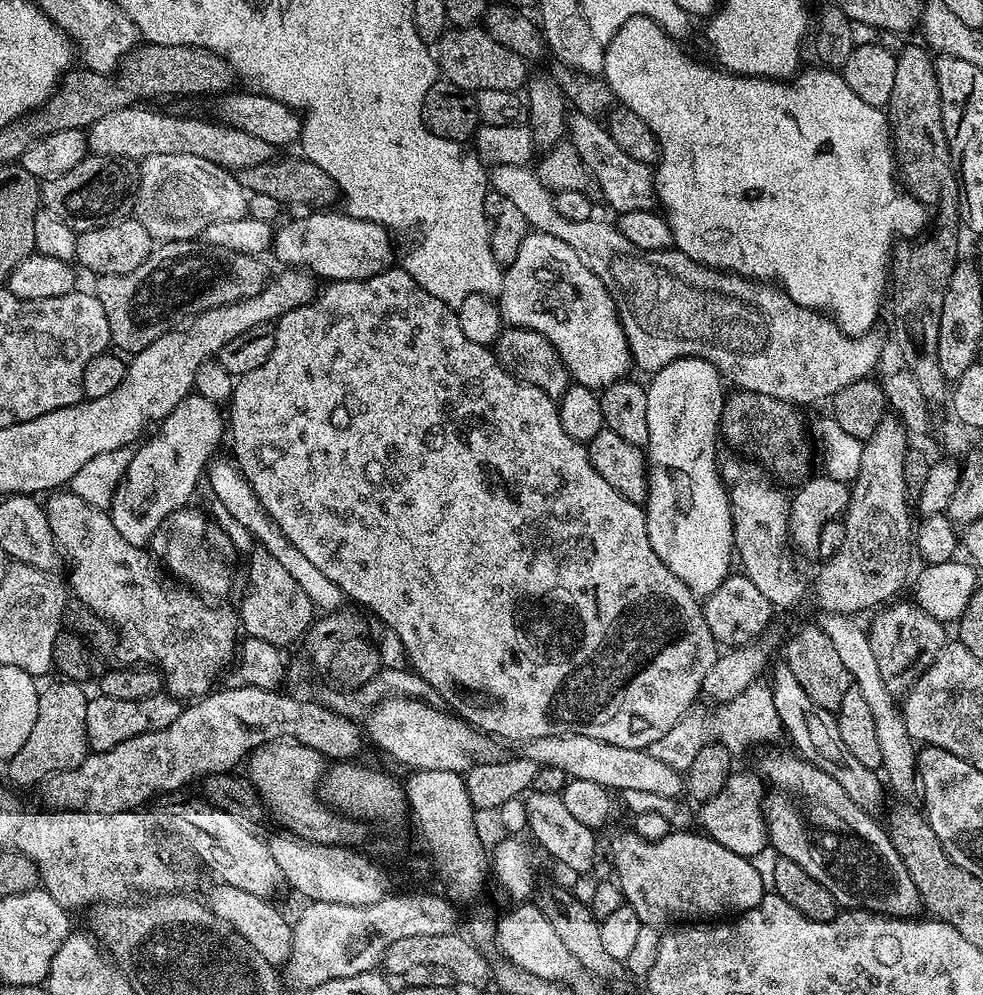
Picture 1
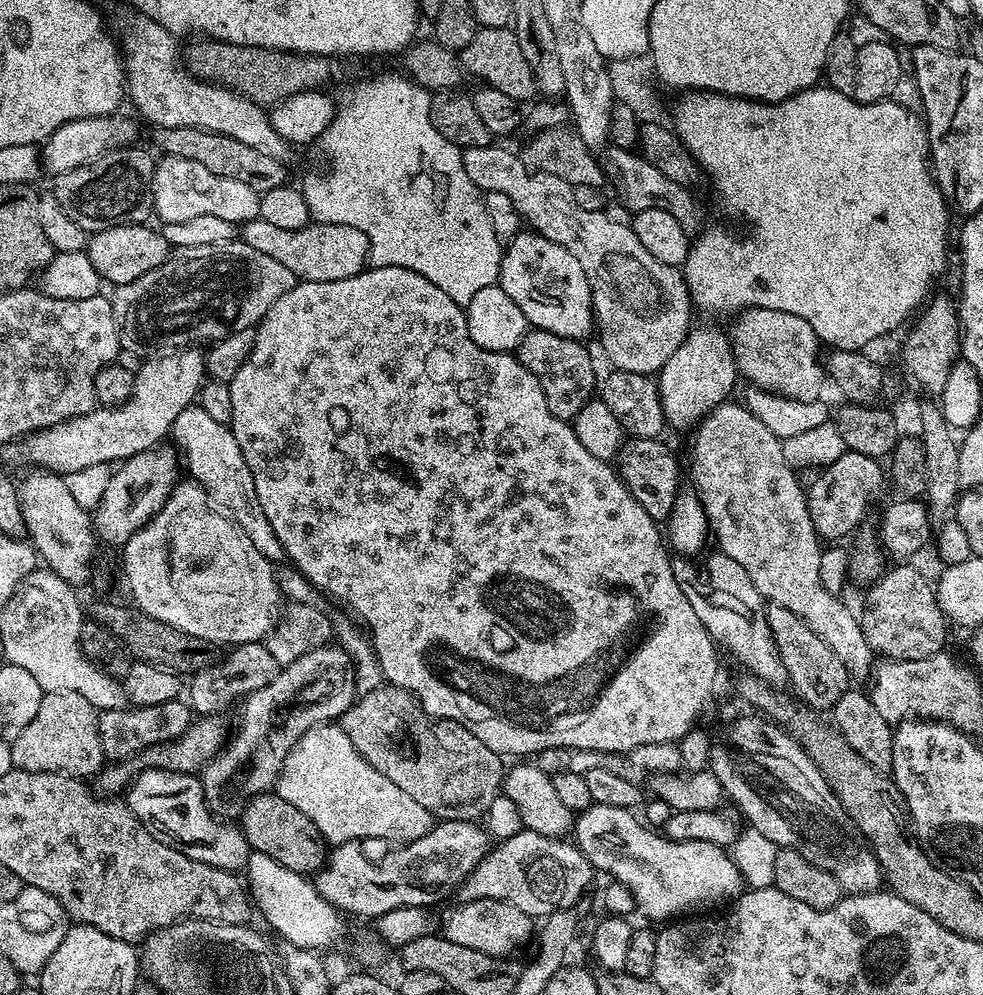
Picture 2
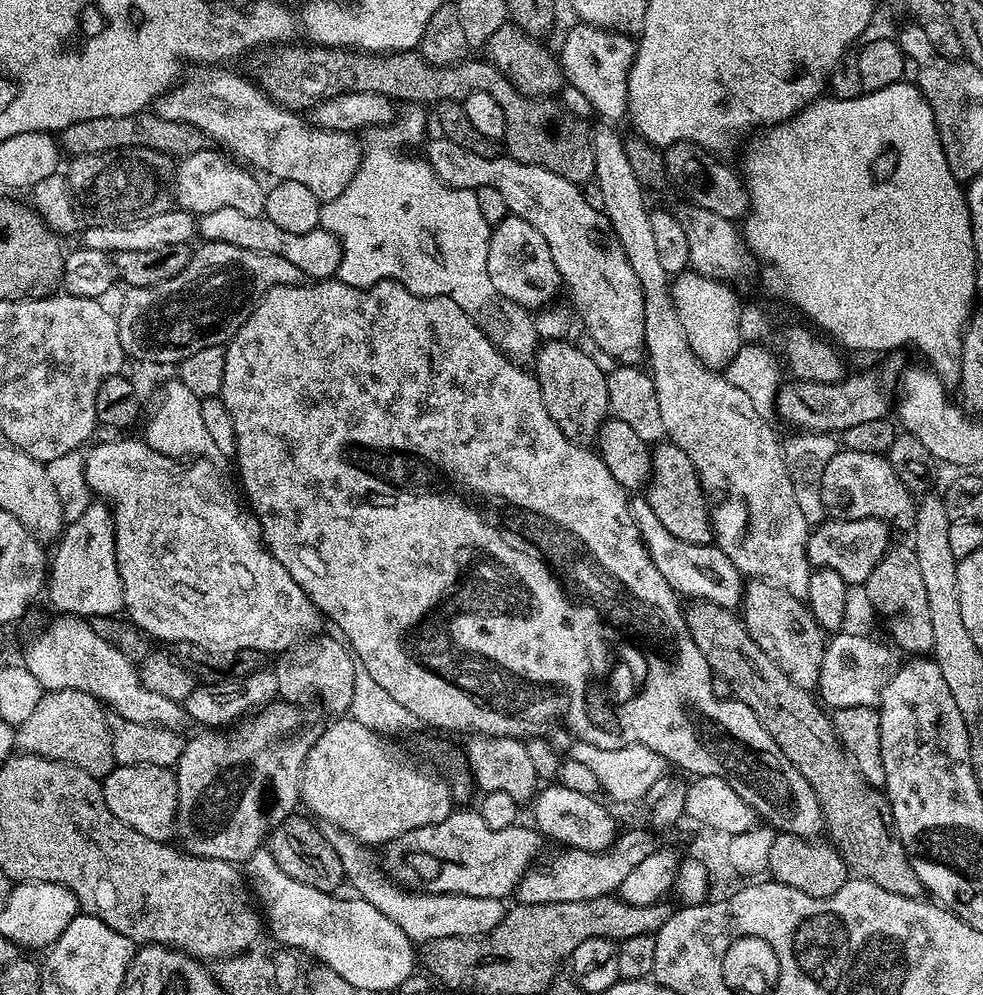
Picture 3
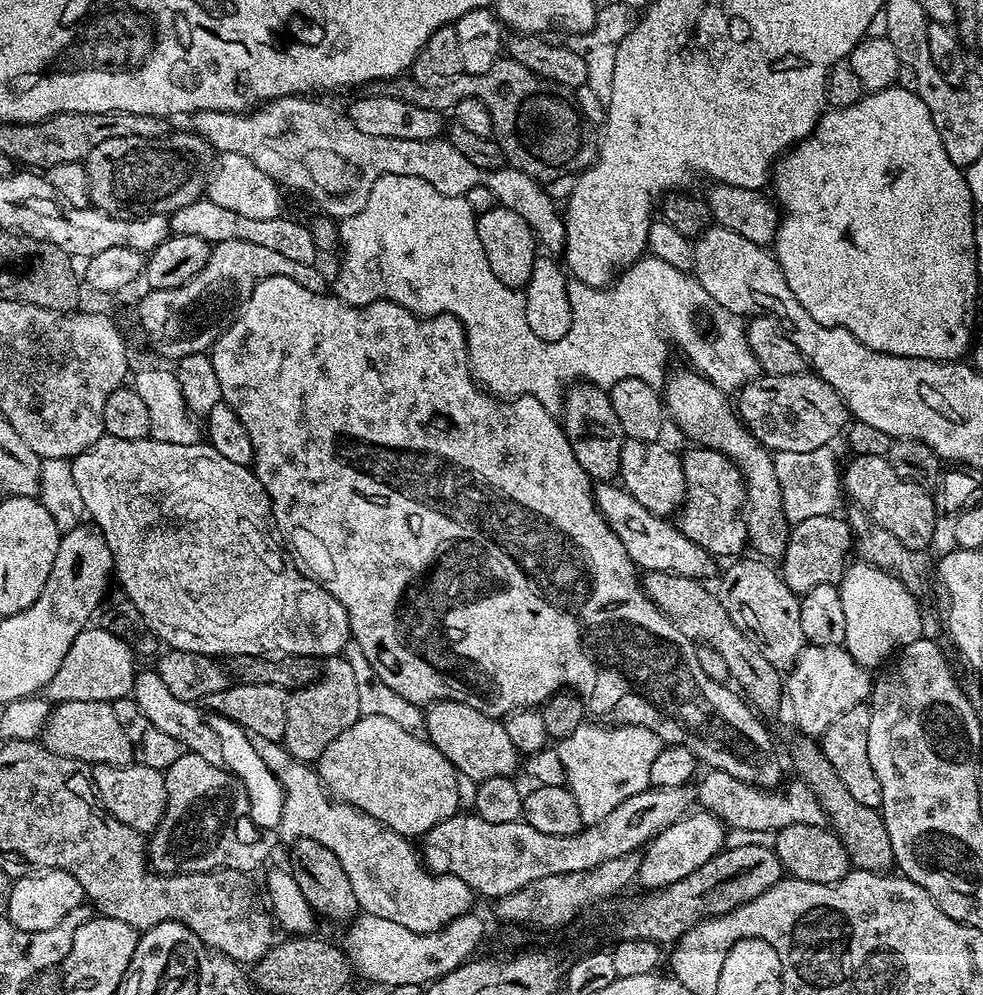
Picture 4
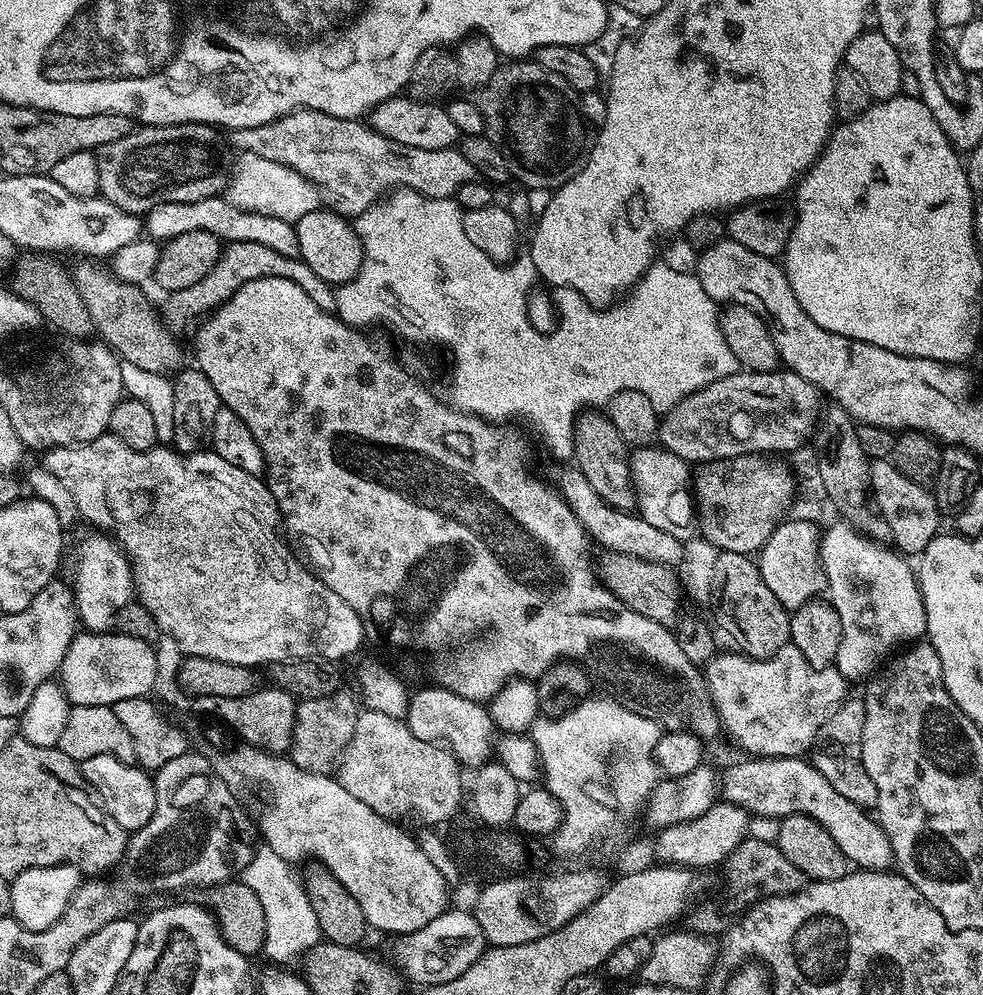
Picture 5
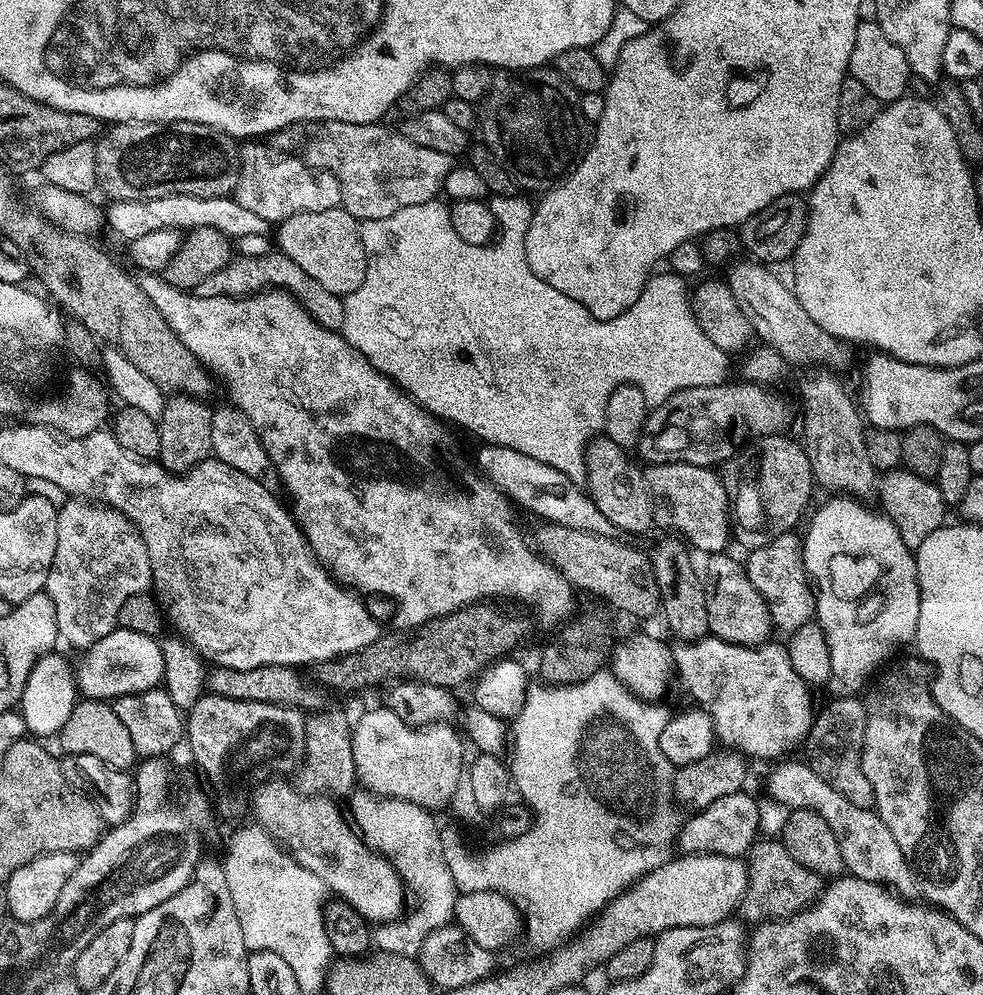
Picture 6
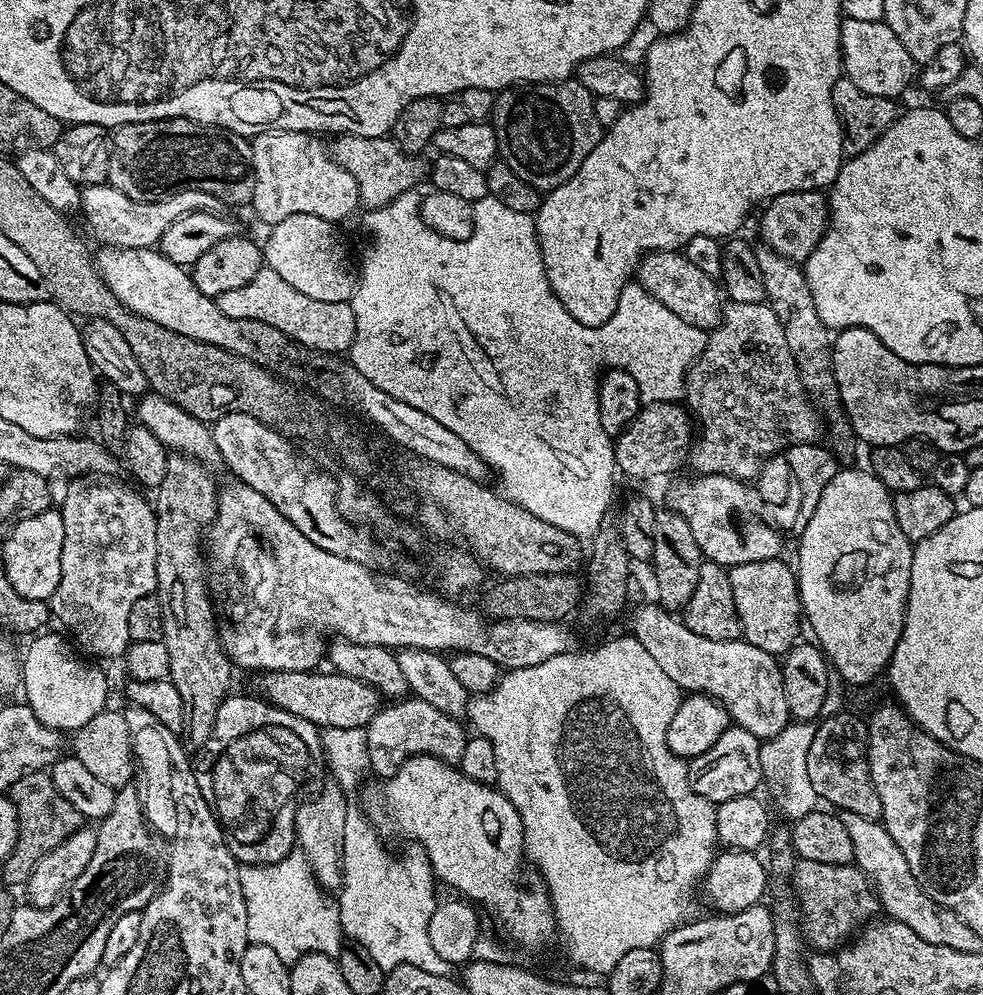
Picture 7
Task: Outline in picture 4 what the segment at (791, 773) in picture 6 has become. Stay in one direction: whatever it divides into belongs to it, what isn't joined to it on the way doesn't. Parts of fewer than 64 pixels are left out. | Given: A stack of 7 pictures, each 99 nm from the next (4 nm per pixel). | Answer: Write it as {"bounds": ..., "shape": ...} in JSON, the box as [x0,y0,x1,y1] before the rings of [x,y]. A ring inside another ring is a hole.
{"bounds":[695,770,826,833],"shape":[[[708,770],[705,773],[704,777],[699,777],[700,785],[695,785],[695,799],[703,811],[716,816],[729,829],[777,833],[791,824],[825,827],[826,817],[818,798],[810,790],[810,786],[806,786],[799,778],[793,779],[793,784],[785,783],[784,792],[780,792],[781,790],[755,788],[753,784],[742,782],[725,772]]]}

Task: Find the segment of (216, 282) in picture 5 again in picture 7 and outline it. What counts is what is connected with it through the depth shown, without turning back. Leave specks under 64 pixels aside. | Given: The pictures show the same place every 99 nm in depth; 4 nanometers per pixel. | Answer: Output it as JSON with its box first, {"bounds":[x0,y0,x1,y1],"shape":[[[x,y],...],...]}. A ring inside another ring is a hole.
{"bounds":[218,266,354,354],"shape":[[[267,266],[261,267],[260,273],[250,278],[250,282],[234,290],[226,290],[226,294],[218,297],[218,300],[226,318],[266,322],[266,326],[282,330],[282,334],[286,334],[304,350],[344,354],[354,342],[354,310],[351,303],[322,302],[308,298]]]}

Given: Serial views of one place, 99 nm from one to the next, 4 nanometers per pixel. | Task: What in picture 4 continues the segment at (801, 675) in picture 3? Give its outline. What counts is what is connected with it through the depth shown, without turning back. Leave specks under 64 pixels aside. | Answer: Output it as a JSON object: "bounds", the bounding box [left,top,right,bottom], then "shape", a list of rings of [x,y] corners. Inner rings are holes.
{"bounds":[718,558,806,670],"shape":[[[736,558],[724,572],[720,580],[718,595],[720,604],[726,610],[730,622],[742,630],[744,639],[751,647],[756,648],[766,662],[770,662],[777,670],[791,669],[806,647],[806,641],[799,621],[800,601],[797,593],[785,586],[779,571],[771,568],[764,558]]]}

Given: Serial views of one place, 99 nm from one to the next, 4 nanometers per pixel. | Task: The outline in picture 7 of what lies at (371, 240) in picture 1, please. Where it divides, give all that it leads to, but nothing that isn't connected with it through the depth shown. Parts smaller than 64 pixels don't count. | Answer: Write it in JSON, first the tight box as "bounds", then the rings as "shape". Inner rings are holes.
{"bounds":[80,182,226,248],"shape":[[[105,182],[87,185],[81,191],[80,198],[80,212],[89,230],[101,240],[101,245],[110,248],[150,248],[159,245],[162,234],[174,222],[178,222],[178,218],[195,212],[223,213],[226,208],[221,200],[214,198],[214,194],[206,194],[206,190],[201,188],[182,188],[160,200],[142,202],[126,198],[122,190]]]}

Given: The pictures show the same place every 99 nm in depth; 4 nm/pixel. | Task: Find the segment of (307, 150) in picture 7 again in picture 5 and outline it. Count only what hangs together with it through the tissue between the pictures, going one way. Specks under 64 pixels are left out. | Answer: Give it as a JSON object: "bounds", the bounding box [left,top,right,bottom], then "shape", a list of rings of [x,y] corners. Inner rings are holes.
{"bounds":[226,151,322,222],"shape":[[[245,151],[235,157],[226,198],[231,204],[238,206],[238,210],[266,214],[270,218],[282,218],[289,222],[295,222],[304,214],[322,208],[322,193],[312,181],[290,170],[290,166],[282,166],[282,162],[270,162],[270,158],[262,158],[262,154]]]}

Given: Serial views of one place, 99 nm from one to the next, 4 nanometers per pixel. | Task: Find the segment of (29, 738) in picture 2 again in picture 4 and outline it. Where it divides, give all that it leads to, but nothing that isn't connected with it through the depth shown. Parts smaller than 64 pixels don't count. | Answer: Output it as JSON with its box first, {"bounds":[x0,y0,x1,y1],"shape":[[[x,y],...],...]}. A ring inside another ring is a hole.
{"bounds":[38,700,134,768],"shape":[[[106,700],[102,702],[59,701],[49,711],[48,720],[41,728],[38,740],[46,750],[62,758],[79,760],[84,766],[108,764],[112,768],[124,768],[134,760],[126,733],[123,732],[111,703]]]}

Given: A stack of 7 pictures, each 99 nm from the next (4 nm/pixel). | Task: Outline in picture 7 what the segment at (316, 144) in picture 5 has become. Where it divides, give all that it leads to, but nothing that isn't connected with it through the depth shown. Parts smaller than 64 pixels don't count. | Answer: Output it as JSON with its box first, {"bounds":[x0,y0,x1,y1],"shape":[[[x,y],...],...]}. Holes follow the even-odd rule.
{"bounds":[330,134,426,209],"shape":[[[336,134],[330,140],[330,155],[338,166],[342,166],[358,182],[360,203],[365,209],[381,208],[403,192],[411,192],[420,179],[425,179],[426,164],[419,155],[403,152],[396,141],[388,136],[362,138],[347,134]],[[332,140],[332,144],[331,144]]]}

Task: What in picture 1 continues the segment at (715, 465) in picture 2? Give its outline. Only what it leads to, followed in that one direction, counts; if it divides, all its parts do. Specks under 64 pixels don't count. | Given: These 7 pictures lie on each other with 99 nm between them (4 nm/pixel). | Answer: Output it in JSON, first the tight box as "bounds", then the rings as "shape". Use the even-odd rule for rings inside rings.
{"bounds":[719,454,918,798],"shape":[[[732,454],[728,461],[719,465],[720,479],[724,481],[728,490],[728,501],[732,511],[732,530],[734,534],[734,552],[738,557],[738,564],[741,564],[743,575],[758,586],[762,598],[772,603],[773,609],[792,608],[804,596],[804,591],[809,591],[810,584],[804,581],[800,568],[796,565],[797,557],[790,543],[788,535],[788,515],[791,510],[789,493],[784,493],[779,483],[759,463],[748,458],[741,458]],[[837,612],[821,615],[818,627],[834,642],[834,650],[838,658],[842,658],[842,666],[852,675],[855,691],[866,698],[866,704],[870,706],[870,714],[874,714],[874,730],[878,733],[878,746],[882,749],[882,762],[880,768],[886,777],[889,789],[897,792],[897,797],[912,798],[918,792],[918,744],[912,739],[912,735],[906,730],[898,700],[890,690],[886,688],[885,679],[878,670],[878,659],[874,658],[871,650],[871,638],[865,625],[860,625],[859,619],[852,616],[843,616]]]}

